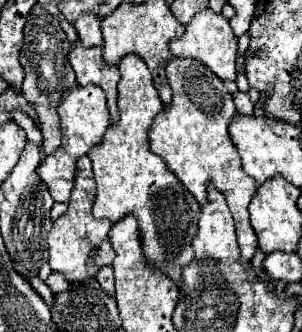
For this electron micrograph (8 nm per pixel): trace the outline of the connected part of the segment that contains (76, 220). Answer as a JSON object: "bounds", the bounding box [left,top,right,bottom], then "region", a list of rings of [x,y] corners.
{"bounds":[49,155,115,283],"region":[[[87,155],[81,157],[76,164],[75,187],[71,191],[69,209],[53,223],[49,231],[49,267],[55,273],[61,273],[69,283],[93,279],[101,267],[111,265],[115,259],[113,245],[109,241],[109,223],[97,221],[91,215],[91,207],[95,201],[96,182],[92,170],[92,162]]]}

